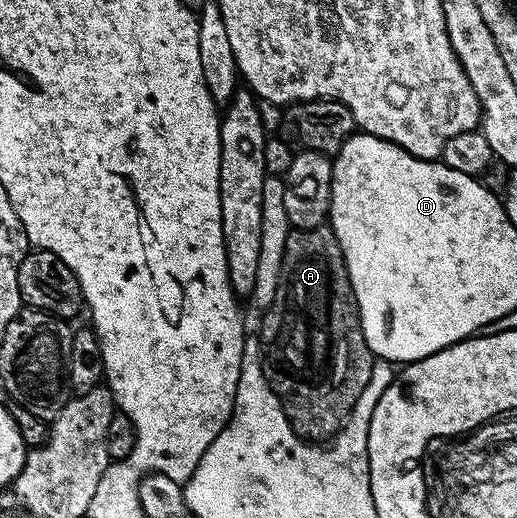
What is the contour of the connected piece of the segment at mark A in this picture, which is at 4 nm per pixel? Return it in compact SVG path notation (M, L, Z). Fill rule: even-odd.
M330 224L291 230L289 239L285 239L283 266L270 312L271 325L265 326L261 332L263 370L265 379L269 379L269 387L273 387L285 415L300 437L311 441L334 438L351 416L361 391L365 391L377 358L369 343L365 343L351 280L343 266L341 243L337 243L337 235Z

